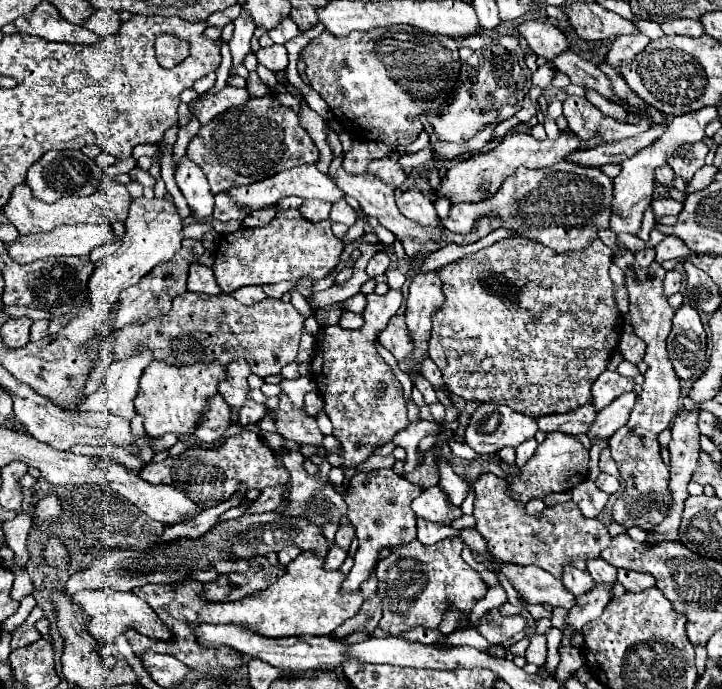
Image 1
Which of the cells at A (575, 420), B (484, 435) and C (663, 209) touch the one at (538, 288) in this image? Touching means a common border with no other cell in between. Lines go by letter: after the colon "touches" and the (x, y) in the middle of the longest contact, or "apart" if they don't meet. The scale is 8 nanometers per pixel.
A: touches (563, 413)
B: touches (508, 407)
C: apart

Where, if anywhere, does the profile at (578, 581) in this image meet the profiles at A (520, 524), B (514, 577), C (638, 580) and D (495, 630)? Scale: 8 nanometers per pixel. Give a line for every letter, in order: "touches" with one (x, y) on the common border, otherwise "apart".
A: touches (574, 567)
B: touches (567, 589)
C: apart
D: apart

